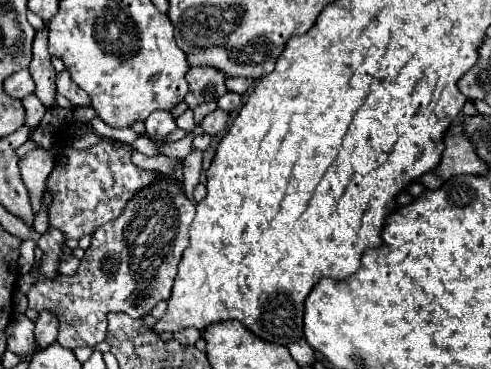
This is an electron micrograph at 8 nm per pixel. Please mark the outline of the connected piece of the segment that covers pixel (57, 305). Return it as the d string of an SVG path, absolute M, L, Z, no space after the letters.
M166 177L150 189L142 189L142 193L138 193L138 197L134 197L130 205L126 205L118 219L104 223L94 231L92 243L86 249L74 275L58 275L54 279L40 277L40 281L36 281L28 289L28 307L36 311L52 311L62 323L72 321L72 349L82 345L94 347L102 343L108 327L106 315L110 311L122 311L138 319L148 315L158 301L170 299L176 267L180 263L182 251L188 247L188 227L194 219L194 213L196 209L184 195L182 183L178 183L174 177Z

